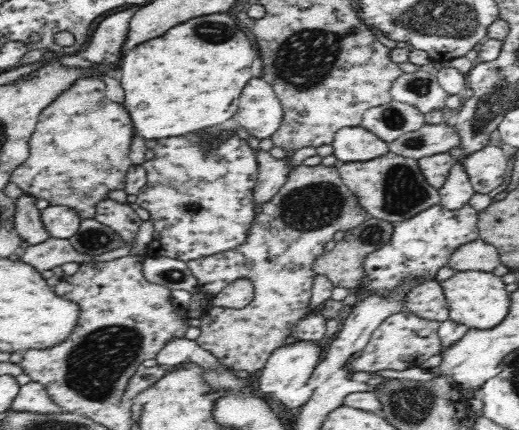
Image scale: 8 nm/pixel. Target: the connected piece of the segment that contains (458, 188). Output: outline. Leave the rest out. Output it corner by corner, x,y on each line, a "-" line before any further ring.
454,162
445,184
438,190
438,193
440,194
440,205
443,208
461,210
470,204
469,200
476,192
464,168
458,162

